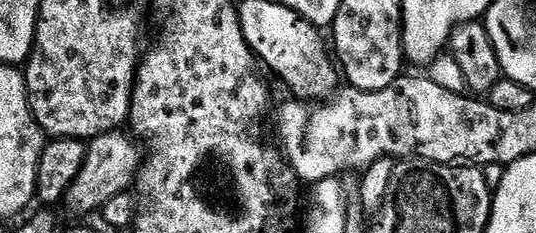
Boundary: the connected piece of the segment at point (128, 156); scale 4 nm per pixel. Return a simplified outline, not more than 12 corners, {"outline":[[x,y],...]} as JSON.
{"outline":[[122,133],[87,145],[64,206],[101,211],[135,185],[144,154]]}

